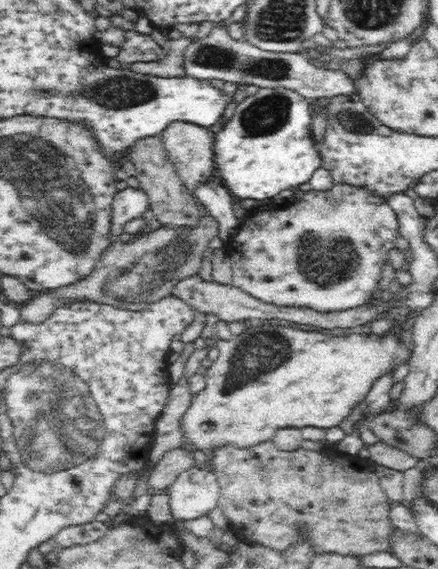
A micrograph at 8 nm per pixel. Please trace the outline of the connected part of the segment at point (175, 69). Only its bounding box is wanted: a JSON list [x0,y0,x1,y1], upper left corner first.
[128,37,192,78]

